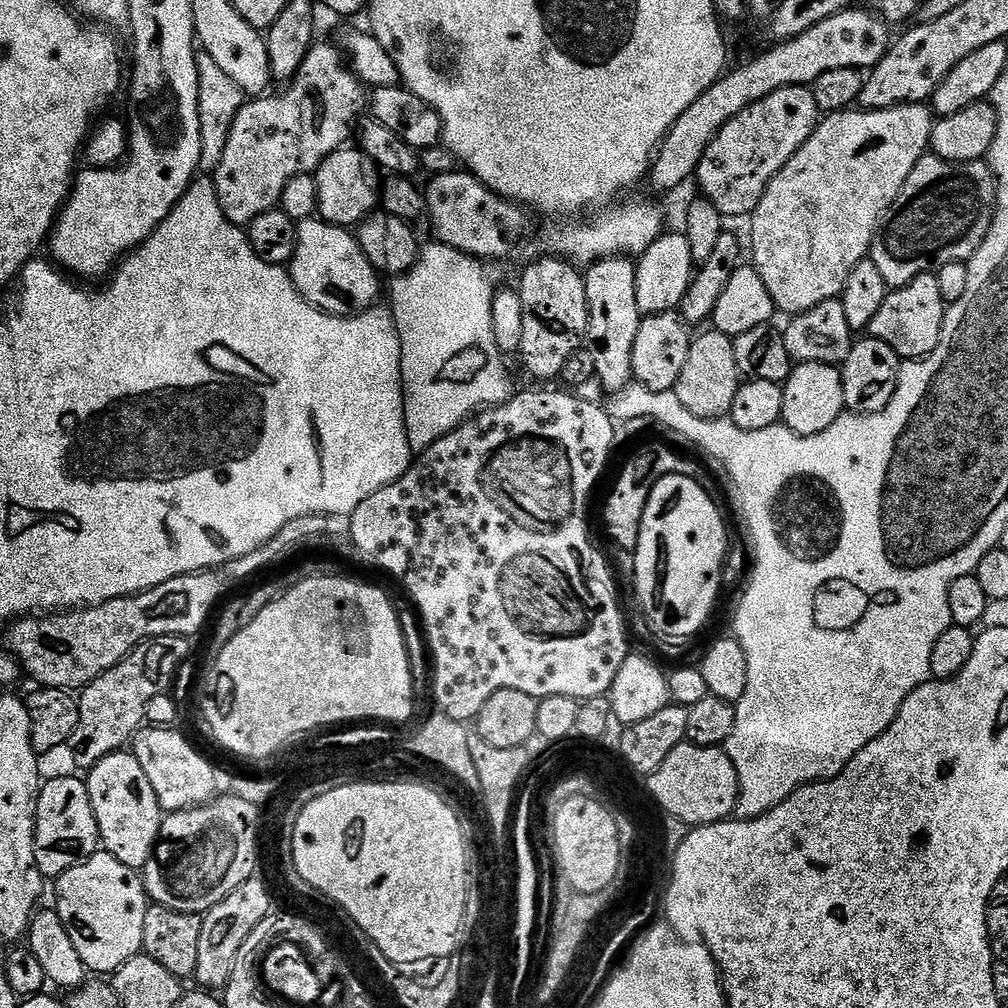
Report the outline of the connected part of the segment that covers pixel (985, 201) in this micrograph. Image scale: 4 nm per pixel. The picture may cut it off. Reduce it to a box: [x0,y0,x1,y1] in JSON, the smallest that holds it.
[870,154,996,289]

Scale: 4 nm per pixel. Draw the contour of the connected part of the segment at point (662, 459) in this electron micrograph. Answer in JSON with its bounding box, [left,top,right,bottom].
[604,444,716,554]

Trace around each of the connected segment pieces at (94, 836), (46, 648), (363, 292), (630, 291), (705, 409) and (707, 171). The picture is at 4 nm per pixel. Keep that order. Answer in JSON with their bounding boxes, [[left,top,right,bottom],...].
[[36,776,101,878],[3,571,220,690],[290,218,382,316],[584,258,641,392],[676,330,742,420],[695,87,822,217]]

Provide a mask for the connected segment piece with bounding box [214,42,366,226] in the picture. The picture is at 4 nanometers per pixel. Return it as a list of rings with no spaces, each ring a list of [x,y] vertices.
[[[313,43],[302,66],[287,81],[285,88],[288,89],[285,92],[277,96],[265,94],[249,99],[238,110],[230,126],[229,137],[226,138],[225,153],[214,173],[218,202],[222,206],[222,214],[226,214],[230,222],[246,226],[258,218],[258,214],[277,207],[282,190],[286,190],[286,182],[290,182],[290,178],[307,172],[315,173],[322,161],[345,147],[351,141],[348,140],[351,136],[353,139],[354,122],[361,119],[360,111],[366,108],[366,88],[349,69],[341,49],[335,43],[332,44]]]

